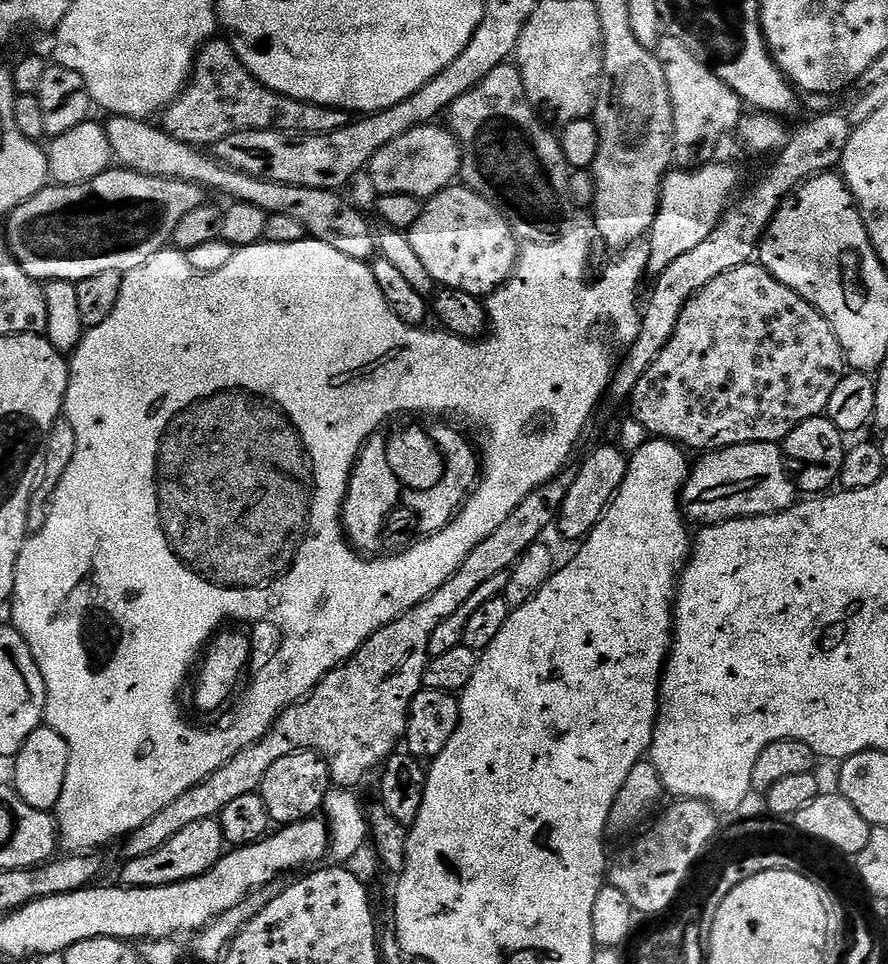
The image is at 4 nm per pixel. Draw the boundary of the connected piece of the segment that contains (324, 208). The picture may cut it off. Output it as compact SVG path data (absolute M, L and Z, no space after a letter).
M112 116L109 121L107 121L106 127L115 163L127 168L129 172L141 172L143 176L157 176L167 180L190 182L209 193L221 192L222 195L229 196L227 198L229 201L258 206L258 210L267 212L269 216L286 214L290 218L296 219L297 222L302 222L305 233L311 239L326 242L326 246L334 246L334 250L346 254L346 258L368 262L377 255L377 233L375 231L372 233L367 218L350 201L343 200L339 191L327 192L326 190L314 190L306 186L286 186L282 182L270 182L269 180L262 180L258 176L246 174L242 170L234 170L230 166L226 166L221 160L216 159L215 155L208 153L207 156L207 151L198 149L193 144L178 142L178 138L166 134L163 127L156 125L155 128L152 125L155 123L148 120L135 120L133 116Z

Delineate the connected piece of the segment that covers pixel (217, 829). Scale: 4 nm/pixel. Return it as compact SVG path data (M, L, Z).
M219 819L194 822L186 830L178 830L166 846L158 846L154 854L127 861L120 872L119 883L129 888L149 888L150 886L170 886L174 882L189 880L206 874L219 862L226 851L224 835Z

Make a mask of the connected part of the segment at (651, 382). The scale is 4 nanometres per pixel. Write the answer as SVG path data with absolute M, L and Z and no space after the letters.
M758 262L738 266L738 270L726 270L719 278L714 278L710 286L702 286L690 302L682 310L682 316L678 318L678 326L674 326L674 334L670 342L666 342L666 350L658 354L658 358L648 367L648 372L642 374L636 389L632 391L631 399L636 400L636 412L634 419L646 429L653 437L662 440L671 440L685 449L704 448L705 453L714 452L730 446L742 446L743 444L780 444L802 422L806 422L812 416L823 416L828 411L830 394L834 394L834 386L842 382L846 374L846 361L844 351L834 334L830 330L830 322L817 310L814 304L806 302L790 286L782 286L778 278L774 278Z

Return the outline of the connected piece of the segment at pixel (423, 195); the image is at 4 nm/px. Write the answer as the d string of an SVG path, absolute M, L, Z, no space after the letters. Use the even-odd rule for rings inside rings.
M431 123L410 130L374 154L366 169L366 177L376 194L410 194L424 202L438 195L455 181L452 179L460 176L460 142L447 127L436 127L440 126Z

